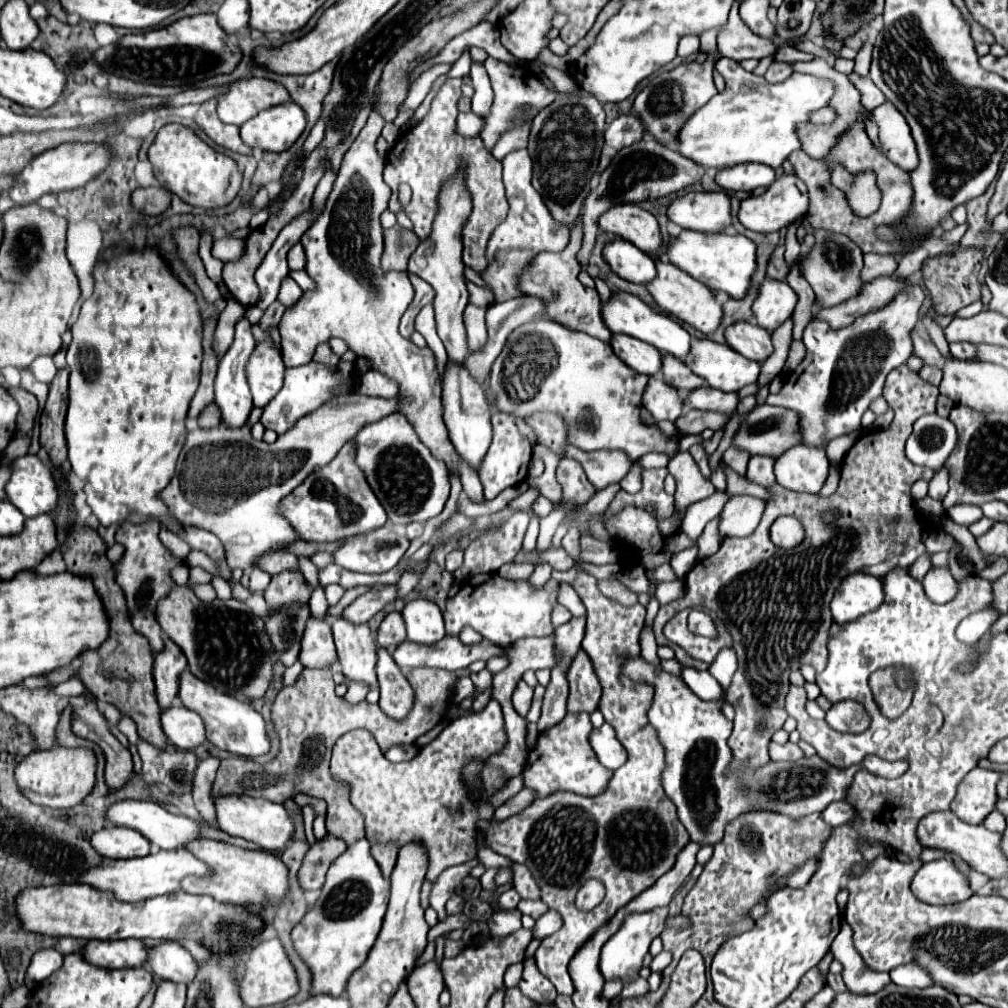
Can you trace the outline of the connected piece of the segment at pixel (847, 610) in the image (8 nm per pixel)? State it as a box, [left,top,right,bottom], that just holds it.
[831,574,883,624]

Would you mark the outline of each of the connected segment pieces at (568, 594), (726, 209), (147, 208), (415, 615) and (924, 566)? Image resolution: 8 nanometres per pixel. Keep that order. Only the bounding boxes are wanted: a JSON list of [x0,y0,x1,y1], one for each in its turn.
[[559,584,585,616],[667,192,731,232],[131,186,171,216],[403,598,445,644],[911,554,931,580]]

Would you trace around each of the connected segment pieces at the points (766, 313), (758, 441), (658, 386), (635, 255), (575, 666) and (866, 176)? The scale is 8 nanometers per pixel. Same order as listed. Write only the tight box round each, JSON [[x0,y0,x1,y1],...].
[[753,280,797,330],[733,406,799,456],[643,376,685,420],[603,238,657,284],[569,650,601,712],[831,166,879,216]]

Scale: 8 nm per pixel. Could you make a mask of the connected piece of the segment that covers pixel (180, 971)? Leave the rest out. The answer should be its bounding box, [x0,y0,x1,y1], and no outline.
[147,942,197,984]

